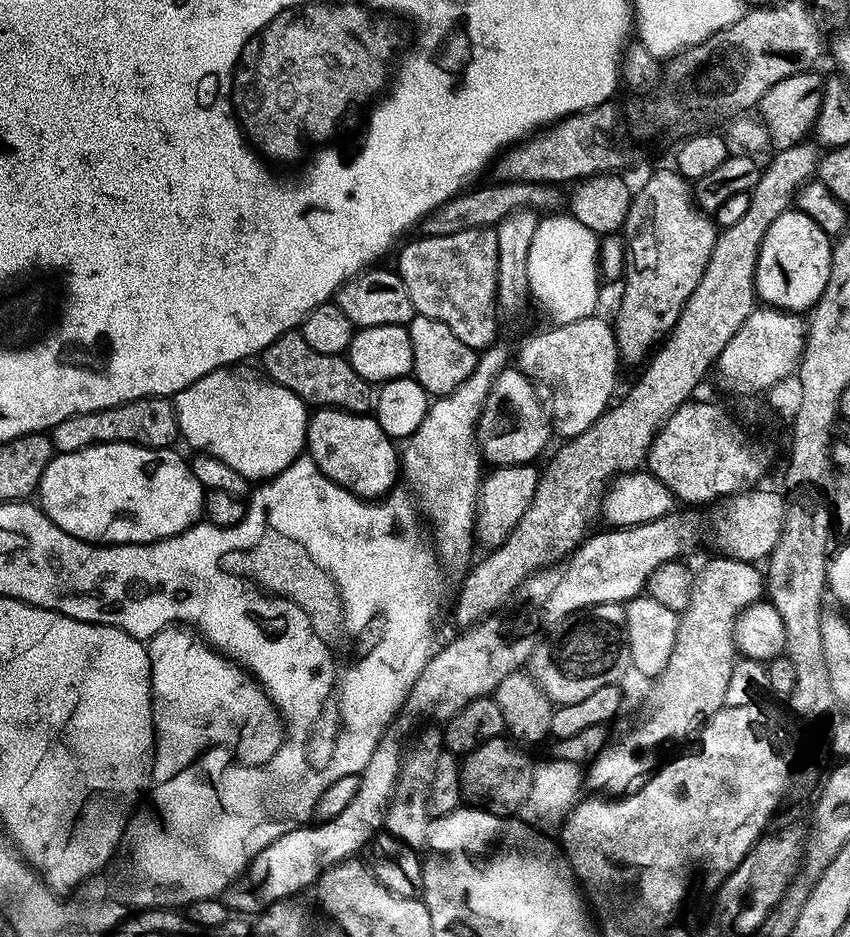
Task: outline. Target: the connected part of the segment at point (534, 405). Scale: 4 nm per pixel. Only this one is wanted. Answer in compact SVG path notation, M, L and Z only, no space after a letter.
M516 366L504 368L496 375L478 421L478 448L490 465L531 465L535 456L547 446L550 412L544 409L535 387L537 385Z

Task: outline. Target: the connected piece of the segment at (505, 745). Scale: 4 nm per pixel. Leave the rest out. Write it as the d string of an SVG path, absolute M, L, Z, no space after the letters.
M508 738L482 742L473 752L460 760L460 794L471 807L495 816L511 817L519 813L530 794L534 780L534 761L519 743Z

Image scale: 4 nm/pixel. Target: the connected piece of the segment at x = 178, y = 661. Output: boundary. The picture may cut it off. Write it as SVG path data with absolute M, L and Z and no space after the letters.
M169 626L163 628L158 635L147 641L148 657L152 667L152 727L156 729L156 743L154 745L154 776L157 781L164 781L174 778L176 774L184 769L191 769L196 759L203 754L207 748L212 748L215 744L229 744L236 748L236 756L241 765L245 768L261 768L264 764L274 758L274 754L284 744L284 721L280 718L280 711L277 710L268 693L245 669L239 664L225 658L221 653L213 650L191 627Z

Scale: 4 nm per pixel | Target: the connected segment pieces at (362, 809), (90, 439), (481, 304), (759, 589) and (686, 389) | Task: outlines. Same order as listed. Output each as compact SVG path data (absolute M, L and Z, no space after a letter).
M381 738L376 744L359 777L359 788L340 814L332 820L292 828L270 842L266 850L262 850L248 863L248 869L222 893L228 909L236 914L263 913L271 904L288 900L295 897L292 896L295 892L303 893L311 888L312 883L327 868L355 857L367 844L369 847L375 841L384 828L384 819L388 817L388 807L396 789L396 779L400 776L402 747L398 741L388 739Z
M146 396L143 400L131 400L113 408L103 408L93 412L79 412L50 429L52 447L57 453L77 452L95 444L137 444L143 448L172 448L175 440L181 439L176 406L171 399L162 396Z
M467 228L456 234L442 234L441 236L421 235L420 240L412 240L404 249L401 247L400 265L398 271L402 282L406 286L406 294L410 294L410 302L414 306L416 315L425 316L426 318L435 318L438 322L446 322L446 326L450 326L450 330L454 330L454 334L458 334L458 338L462 338L462 342L466 342L466 346L483 350L489 348L491 344L497 343L498 336L496 331L499 330L500 324L496 321L498 317L498 309L496 307L496 283L498 282L498 238L492 228Z
M717 555L716 560L708 560L701 572L695 573L692 582L690 602L684 612L679 613L677 622L677 638L674 650L670 653L670 660L660 676L651 681L652 689L648 692L648 705L644 708L644 720L636 724L636 729L629 736L624 736L616 745L605 746L597 752L587 765L582 776L582 784L592 794L624 794L635 789L653 771L652 755L663 744L672 744L683 736L691 737L694 729L705 718L714 715L725 706L726 688L730 683L731 671L738 659L735 644L737 634L737 620L744 608L759 601L765 595L765 573L760 572L755 563L747 560L732 560L728 556Z
M801 142L790 146L789 149L777 151L773 156L768 169L766 166L761 171L760 181L748 192L750 206L746 214L738 222L734 222L734 226L723 229L717 235L710 260L706 262L706 270L698 286L694 286L694 292L690 294L683 310L680 311L676 325L671 328L663 343L651 353L650 359L643 365L644 373L637 378L636 385L621 400L619 397L608 411L603 412L585 432L564 442L564 445L553 454L552 461L545 468L543 466L539 473L540 482L537 484L537 492L525 514L518 519L514 530L498 547L484 554L488 556L482 557L481 560L479 557L469 567L463 577L465 580L460 588L460 597L456 600L457 629L470 628L493 615L497 610L503 609L509 603L512 593L519 584L523 584L536 572L542 572L554 564L561 563L565 557L575 552L584 543L590 532L587 524L591 522L595 512L597 515L601 511L602 489L613 478L625 472L635 472L647 461L652 439L656 437L660 425L668 420L674 410L678 410L678 406L689 403L693 399L692 391L699 386L700 379L707 374L708 368L710 372L717 358L722 354L726 342L734 338L742 322L746 322L752 309L757 307L755 274L763 235L766 234L767 228L774 222L776 216L790 208L795 192L800 189L804 181L813 179L818 163L818 148L815 143Z

